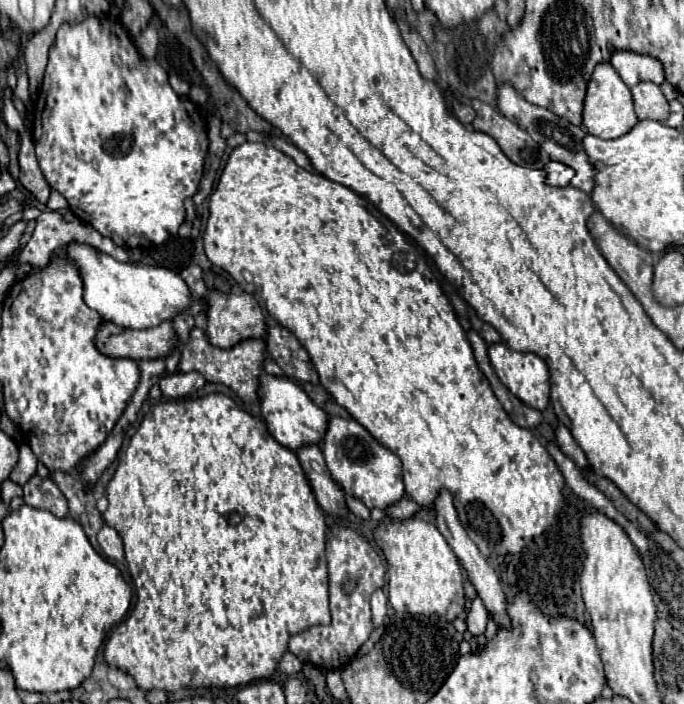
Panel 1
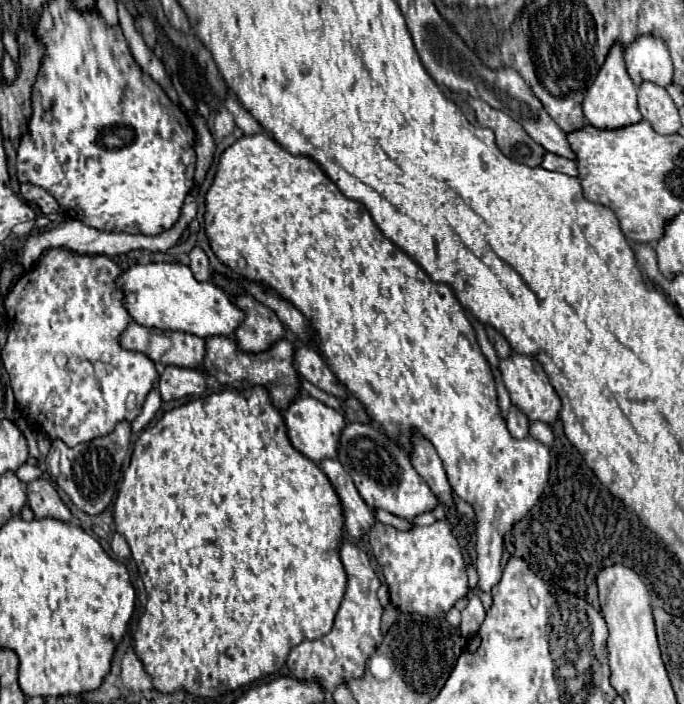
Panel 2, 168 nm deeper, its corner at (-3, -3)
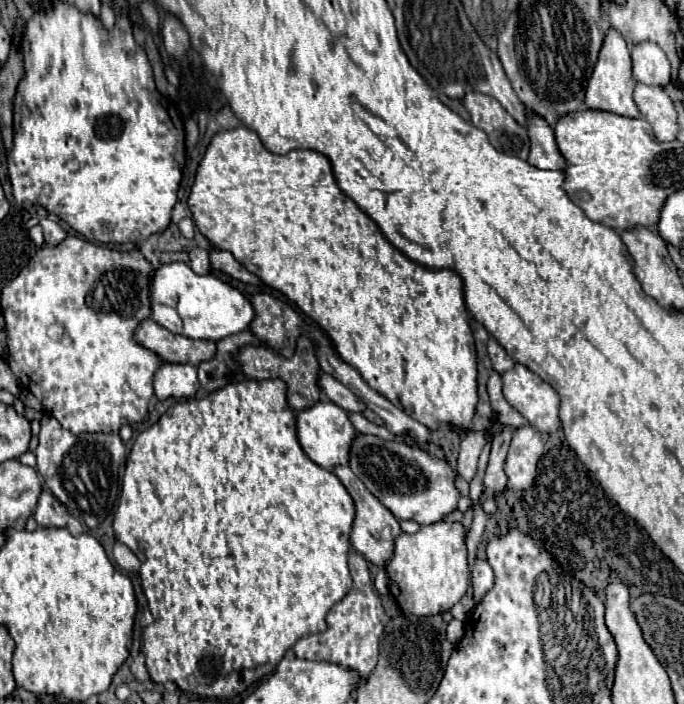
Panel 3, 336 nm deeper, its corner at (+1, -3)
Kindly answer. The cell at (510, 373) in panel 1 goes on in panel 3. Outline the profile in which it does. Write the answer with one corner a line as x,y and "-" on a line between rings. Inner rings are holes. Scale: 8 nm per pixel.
515,363
513,369
501,375
503,395
537,431
555,433
559,421
559,395
557,391
529,371
525,365

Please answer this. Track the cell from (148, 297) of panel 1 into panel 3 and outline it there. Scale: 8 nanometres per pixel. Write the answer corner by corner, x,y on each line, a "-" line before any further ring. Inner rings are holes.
167,263
151,271
149,281
151,315
155,323
169,329
171,333
185,335
189,339
221,341
229,335
241,333
253,321
253,307
245,295
231,285
219,281
213,275
195,275
187,263

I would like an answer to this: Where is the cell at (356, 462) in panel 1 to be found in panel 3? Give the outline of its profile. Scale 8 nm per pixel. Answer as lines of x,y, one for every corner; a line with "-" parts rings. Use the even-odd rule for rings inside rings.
359,433
349,449
349,467
365,483
395,519
411,519
419,525
437,523
457,509
459,491
455,489
455,471
443,459
433,459
427,451
389,441
375,435

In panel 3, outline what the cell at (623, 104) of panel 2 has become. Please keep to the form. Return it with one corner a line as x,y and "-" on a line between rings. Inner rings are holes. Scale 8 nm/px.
609,29
599,53
599,61
593,69
593,75
585,91
585,107
597,109
597,111
609,111
623,117
639,117
641,113
633,101
633,89
635,89
635,79
631,75
631,57
629,57
625,39
617,29

